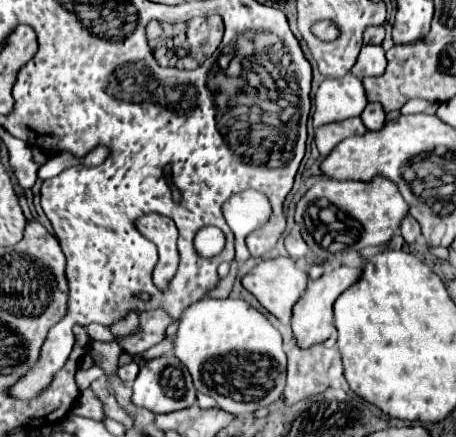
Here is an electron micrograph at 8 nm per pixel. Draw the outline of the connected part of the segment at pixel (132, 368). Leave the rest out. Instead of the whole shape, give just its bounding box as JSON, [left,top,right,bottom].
[118,361,138,383]

